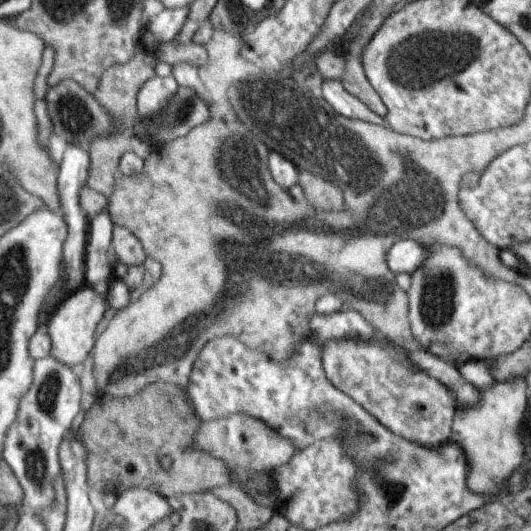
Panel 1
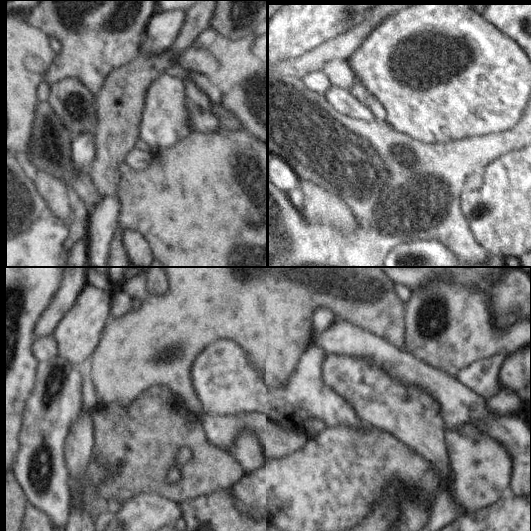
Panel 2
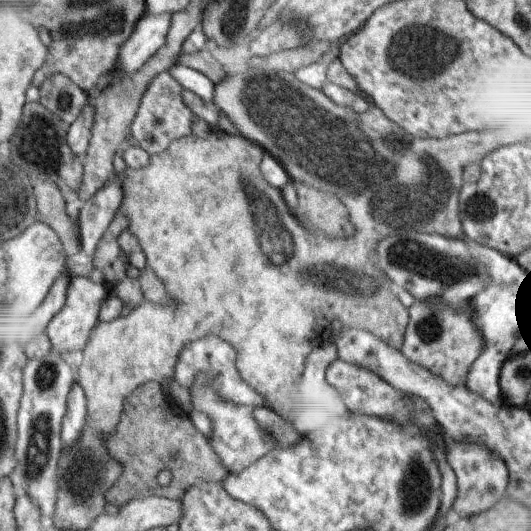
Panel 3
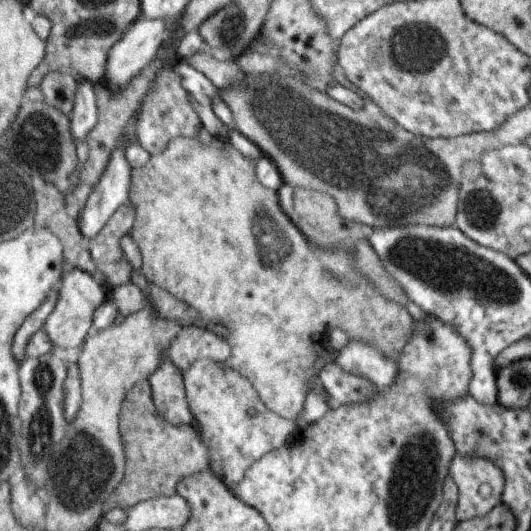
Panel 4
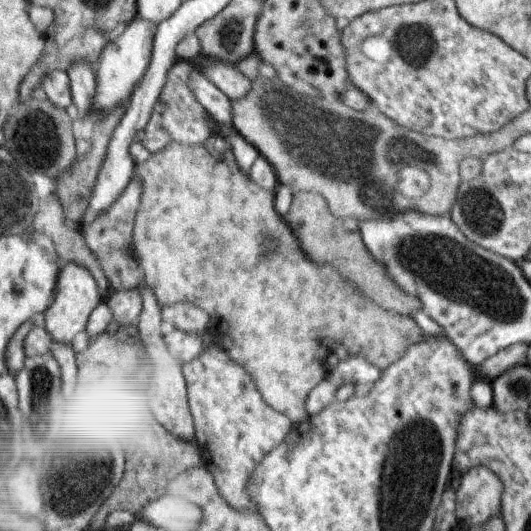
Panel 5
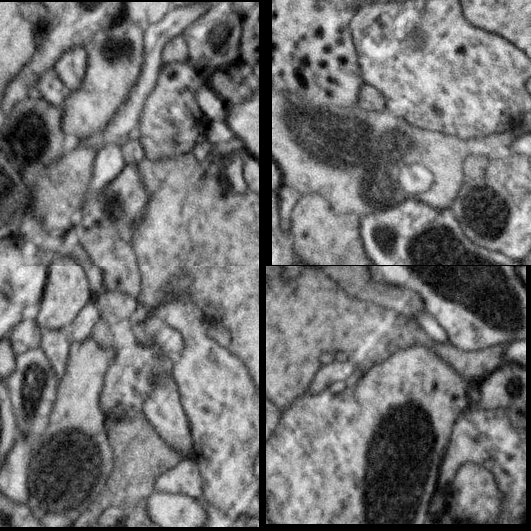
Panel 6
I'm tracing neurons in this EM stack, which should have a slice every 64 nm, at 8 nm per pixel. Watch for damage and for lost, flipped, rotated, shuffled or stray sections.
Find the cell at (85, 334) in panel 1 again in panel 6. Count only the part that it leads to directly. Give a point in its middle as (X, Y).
(68, 294)

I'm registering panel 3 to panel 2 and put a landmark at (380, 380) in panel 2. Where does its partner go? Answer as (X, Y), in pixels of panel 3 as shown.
(382, 378)

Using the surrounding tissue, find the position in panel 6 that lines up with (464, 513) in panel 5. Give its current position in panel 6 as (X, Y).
(458, 506)

